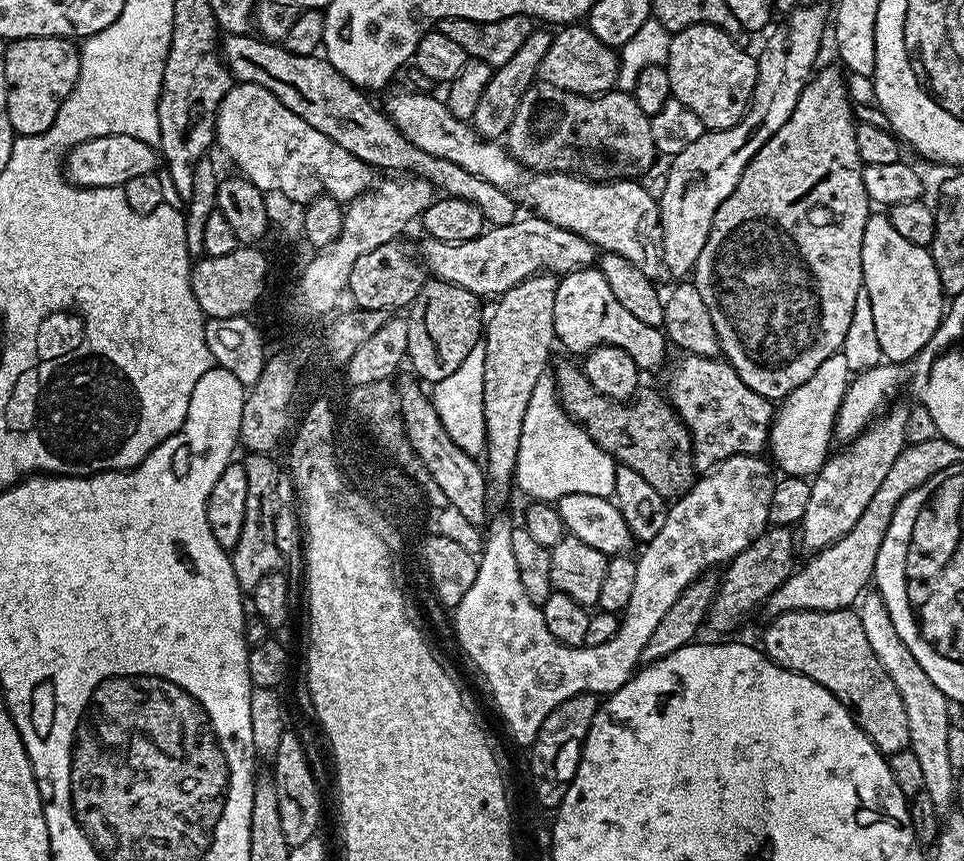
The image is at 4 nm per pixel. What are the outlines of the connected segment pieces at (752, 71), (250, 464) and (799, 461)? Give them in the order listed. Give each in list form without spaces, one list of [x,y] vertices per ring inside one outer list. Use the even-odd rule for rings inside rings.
[[[695,24],[673,35],[666,65],[671,97],[693,111],[713,132],[730,130],[748,113],[758,78],[757,57],[735,44],[733,37],[718,26]]]
[[[254,452],[243,457],[242,463],[246,470],[246,522],[242,524],[242,538],[238,538],[235,548],[231,549],[232,569],[234,570],[234,578],[240,583],[240,591],[244,594],[251,594],[258,586],[258,582],[262,582],[262,578],[269,576],[271,572],[281,571],[285,558],[279,552],[275,542],[275,510],[278,504],[277,485],[278,478],[282,473],[280,467],[272,461],[271,455]]]
[[[837,354],[826,358],[826,362],[822,362],[822,366],[818,366],[818,370],[814,370],[814,374],[810,374],[810,378],[798,386],[798,390],[784,397],[768,432],[771,459],[783,475],[812,478],[819,472],[833,447],[836,416],[849,383],[850,371],[846,366],[846,358]]]

